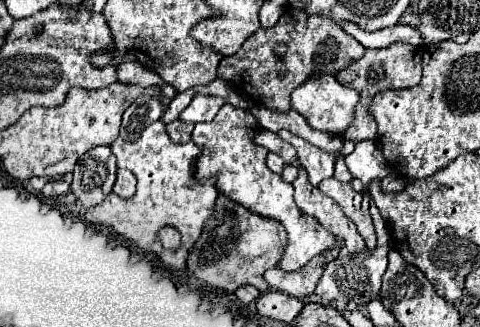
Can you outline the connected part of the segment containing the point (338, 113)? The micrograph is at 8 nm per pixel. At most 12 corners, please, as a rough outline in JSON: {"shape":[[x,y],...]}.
{"shape":[[333,75],[309,77],[291,95],[313,129],[345,133],[359,93]]}

